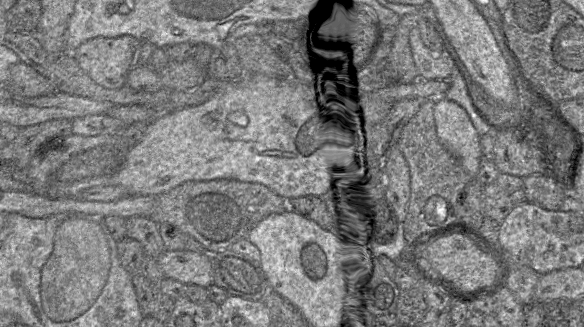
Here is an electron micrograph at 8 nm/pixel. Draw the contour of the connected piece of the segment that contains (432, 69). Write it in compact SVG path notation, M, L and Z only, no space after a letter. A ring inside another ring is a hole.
M418 27L409 33L409 45L420 78L426 80L449 80L456 66L447 50L433 51L422 41Z

